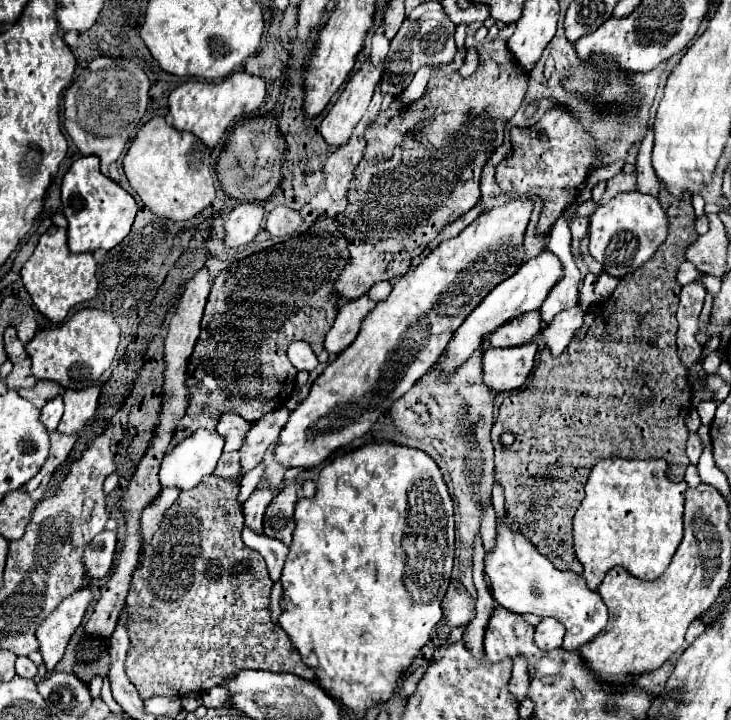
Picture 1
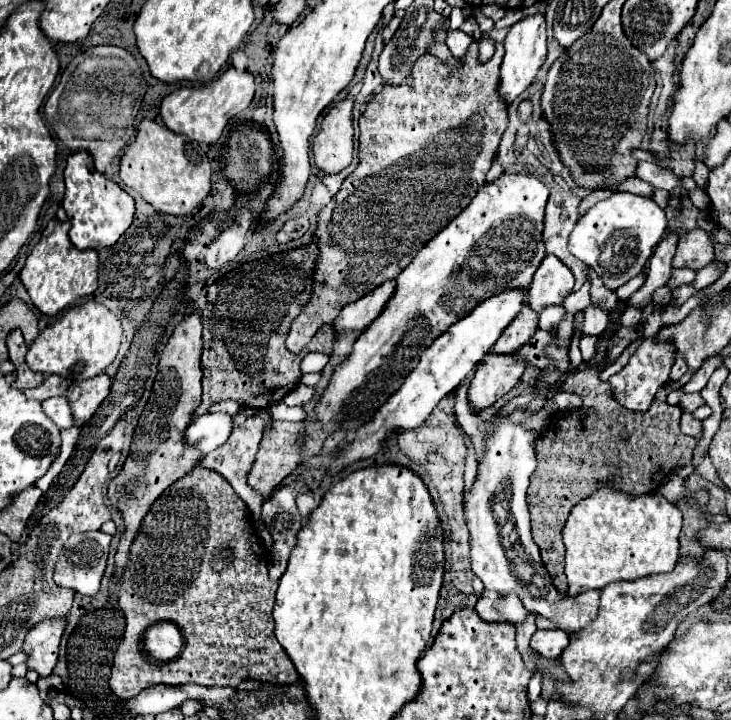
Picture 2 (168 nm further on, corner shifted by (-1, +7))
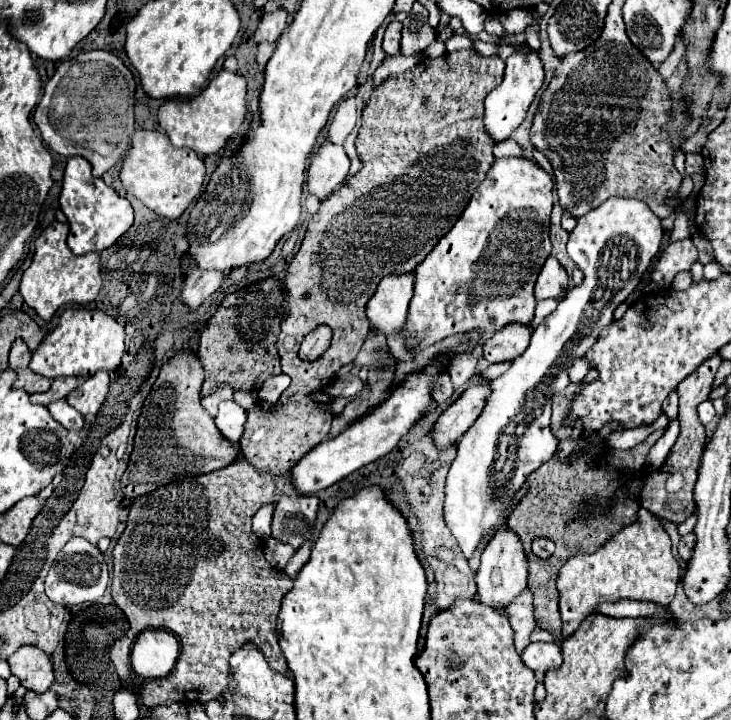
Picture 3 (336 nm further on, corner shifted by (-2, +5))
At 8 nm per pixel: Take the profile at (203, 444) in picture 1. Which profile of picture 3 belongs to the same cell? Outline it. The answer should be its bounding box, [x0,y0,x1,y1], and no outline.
[215,401,247,443]

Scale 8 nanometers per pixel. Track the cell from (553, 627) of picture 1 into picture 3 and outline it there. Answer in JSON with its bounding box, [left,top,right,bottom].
[521,643,561,683]

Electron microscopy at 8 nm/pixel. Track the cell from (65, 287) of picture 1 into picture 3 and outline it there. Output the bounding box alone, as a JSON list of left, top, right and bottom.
[19,221,101,321]

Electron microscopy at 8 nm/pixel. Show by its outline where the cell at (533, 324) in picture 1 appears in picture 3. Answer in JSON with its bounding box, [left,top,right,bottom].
[483,323,531,363]

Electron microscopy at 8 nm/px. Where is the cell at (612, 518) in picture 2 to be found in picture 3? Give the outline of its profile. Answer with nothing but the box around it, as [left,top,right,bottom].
[557,509,681,637]

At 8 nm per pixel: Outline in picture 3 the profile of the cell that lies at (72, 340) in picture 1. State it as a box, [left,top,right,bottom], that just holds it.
[29,307,125,379]

